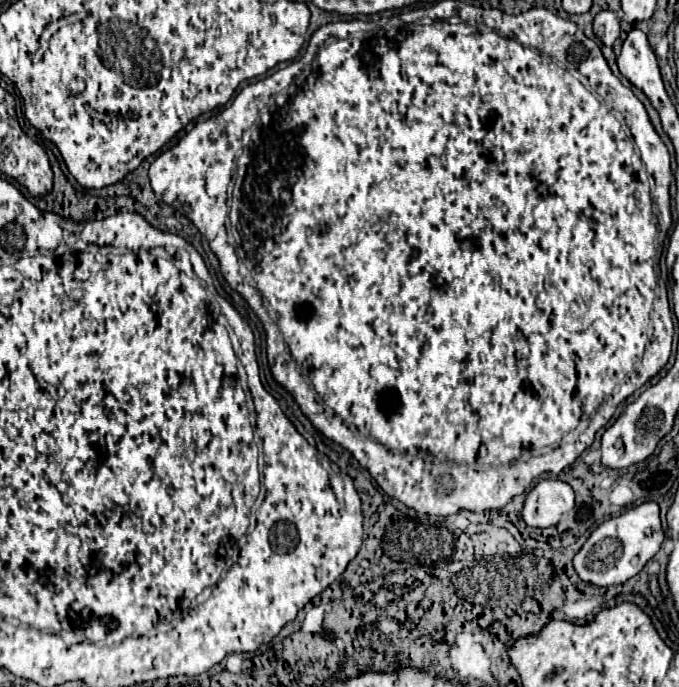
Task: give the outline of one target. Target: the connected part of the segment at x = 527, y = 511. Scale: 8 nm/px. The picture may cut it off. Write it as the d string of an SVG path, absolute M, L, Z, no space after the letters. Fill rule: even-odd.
M545 478L529 492L523 506L523 520L533 528L549 528L555 526L573 506L573 488L567 482Z

